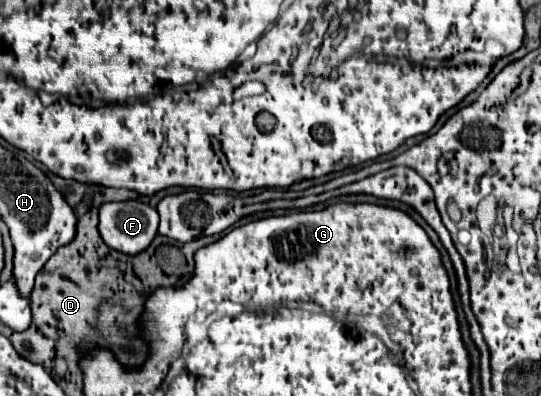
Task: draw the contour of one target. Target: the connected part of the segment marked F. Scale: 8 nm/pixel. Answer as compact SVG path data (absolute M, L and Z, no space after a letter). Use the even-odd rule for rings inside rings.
M106 202L100 206L98 232L102 240L124 254L138 254L144 250L158 230L156 208L138 202Z

